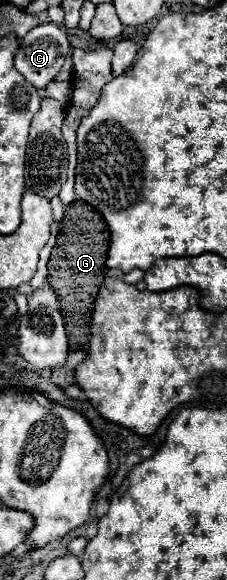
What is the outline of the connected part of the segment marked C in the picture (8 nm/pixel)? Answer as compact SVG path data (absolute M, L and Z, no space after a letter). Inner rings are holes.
M40 24L32 28L16 52L16 70L24 74L36 88L56 80L66 56L70 52L68 34L56 24Z

